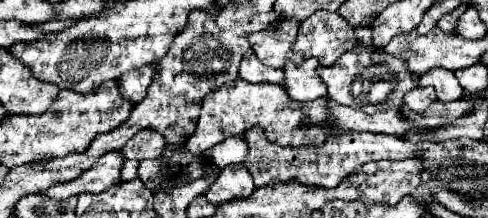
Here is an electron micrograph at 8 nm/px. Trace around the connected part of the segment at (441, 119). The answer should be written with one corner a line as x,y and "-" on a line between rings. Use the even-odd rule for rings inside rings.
458,99
458,101
448,103
448,105
436,101
424,113
412,113
406,107
402,107
400,111
408,119
412,119
416,125
422,125
422,127
442,127
442,125
450,125
458,117
466,117
466,113
470,113
470,109
472,109
472,101
470,99

